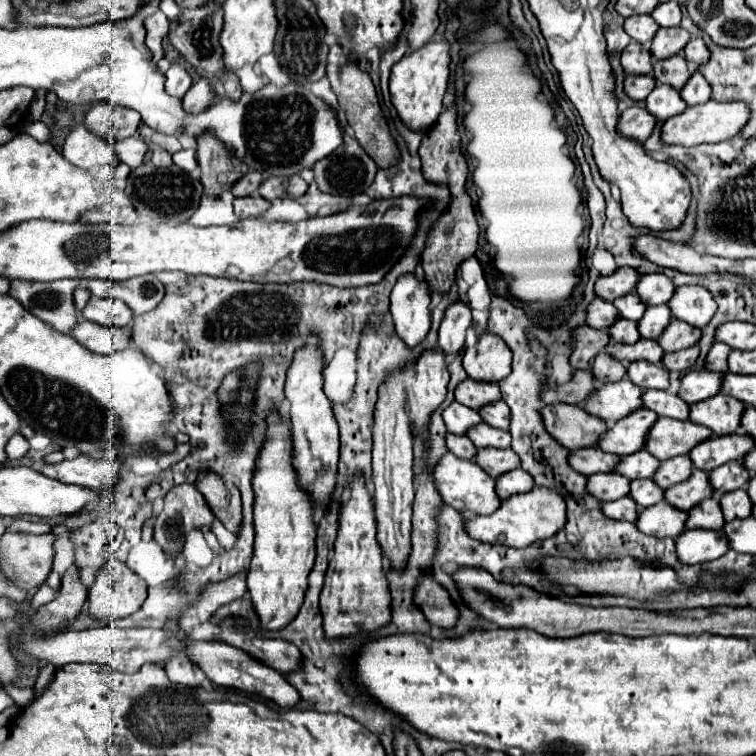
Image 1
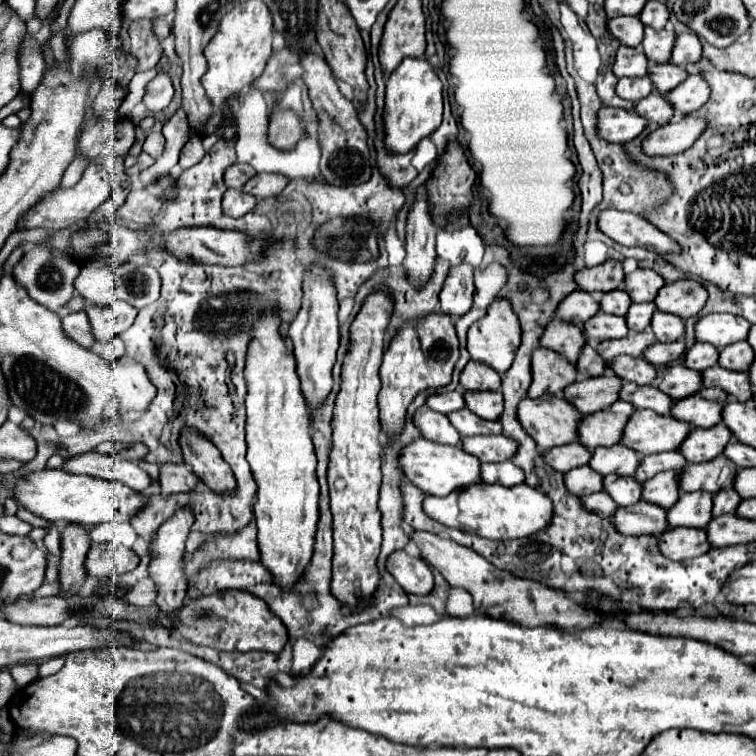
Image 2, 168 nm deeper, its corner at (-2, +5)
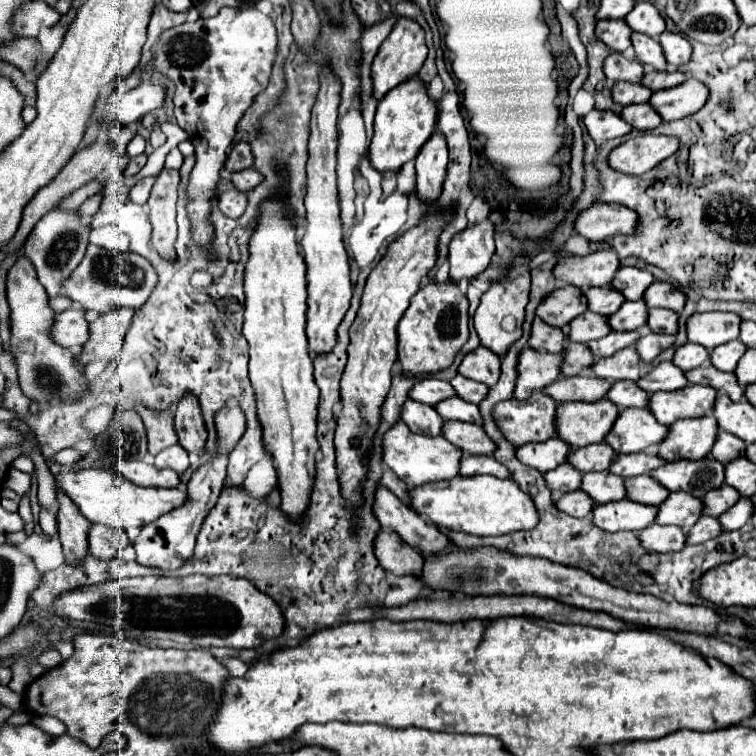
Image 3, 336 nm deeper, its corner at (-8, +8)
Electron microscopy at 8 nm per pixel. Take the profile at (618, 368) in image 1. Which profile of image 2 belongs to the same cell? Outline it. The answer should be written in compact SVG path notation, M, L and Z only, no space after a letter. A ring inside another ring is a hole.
M585 344L581 354L579 354L579 360L577 360L577 372L579 372L581 378L585 378L585 376L603 376L607 372L607 364L603 364L603 358L599 358L595 348Z

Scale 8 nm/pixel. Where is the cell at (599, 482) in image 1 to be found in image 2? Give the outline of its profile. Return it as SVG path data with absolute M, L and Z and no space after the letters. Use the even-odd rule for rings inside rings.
M579 466L565 472L563 480L565 480L567 492L575 496L587 496L593 492L599 492L599 482L603 482L603 476L595 474L595 470L591 470L589 466Z

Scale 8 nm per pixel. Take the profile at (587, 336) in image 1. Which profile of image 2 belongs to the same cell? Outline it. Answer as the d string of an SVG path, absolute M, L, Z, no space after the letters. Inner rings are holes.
M551 320L539 338L539 346L565 356L573 364L577 362L583 344L585 344L583 330L575 324L559 322L559 320Z

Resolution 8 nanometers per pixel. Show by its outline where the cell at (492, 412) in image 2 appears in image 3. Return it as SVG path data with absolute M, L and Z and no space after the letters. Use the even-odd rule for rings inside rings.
M463 375L453 377L453 379L451 379L451 385L455 387L455 391L457 391L457 395L459 395L461 399L465 399L465 401L469 401L469 403L475 403L475 405L479 405L481 399L485 399L485 395L487 395L487 391L489 391L489 387L477 383L477 381L471 381L471 379L463 377Z

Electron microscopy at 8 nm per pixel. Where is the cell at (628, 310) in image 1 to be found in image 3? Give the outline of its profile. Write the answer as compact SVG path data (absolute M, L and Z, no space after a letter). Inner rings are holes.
M607 285L607 287L591 287L591 289L583 291L583 293L585 293L589 309L597 311L601 315L617 313L617 309L621 309L621 303L627 301L619 291L613 291L611 285Z

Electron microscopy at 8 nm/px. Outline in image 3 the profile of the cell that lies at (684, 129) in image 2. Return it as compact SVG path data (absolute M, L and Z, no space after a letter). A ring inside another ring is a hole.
M647 133L629 139L621 143L617 149L613 149L609 155L609 165L629 175L641 175L653 169L663 159L675 155L677 149L679 149L679 139L673 139L669 135L661 137Z

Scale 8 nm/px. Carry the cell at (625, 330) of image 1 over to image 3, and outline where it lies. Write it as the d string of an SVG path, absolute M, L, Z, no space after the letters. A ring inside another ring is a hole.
M585 311L577 319L573 319L573 323L569 323L569 329L571 329L569 341L577 341L577 343L589 343L589 341L601 339L601 337L609 335L609 331L613 331L607 323L607 317L597 315L593 311Z

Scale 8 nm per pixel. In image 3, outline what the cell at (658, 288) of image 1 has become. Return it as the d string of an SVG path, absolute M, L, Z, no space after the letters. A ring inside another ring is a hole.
M621 267L617 271L617 277L611 281L611 287L621 291L629 301L637 301L641 295L645 295L645 287L649 287L653 281L655 277L647 269Z

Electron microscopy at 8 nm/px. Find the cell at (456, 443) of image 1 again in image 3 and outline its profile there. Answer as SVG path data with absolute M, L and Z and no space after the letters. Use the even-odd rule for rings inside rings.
M409 399L403 405L401 419L407 423L407 427L413 433L429 435L429 437L439 437L441 435L441 425L445 423L445 419L441 415L437 415L437 411L431 405L417 403L413 399Z

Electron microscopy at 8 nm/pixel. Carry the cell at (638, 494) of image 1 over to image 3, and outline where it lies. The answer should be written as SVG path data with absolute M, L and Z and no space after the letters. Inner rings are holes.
M611 471L585 473L581 489L589 493L595 503L611 503L625 499L625 479L621 479L621 475L613 475Z

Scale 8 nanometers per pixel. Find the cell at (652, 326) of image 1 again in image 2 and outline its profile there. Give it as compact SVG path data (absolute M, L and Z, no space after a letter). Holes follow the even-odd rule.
M643 302L643 304L633 304L629 312L625 314L627 328L633 332L643 332L651 324L651 314L655 312L653 302Z

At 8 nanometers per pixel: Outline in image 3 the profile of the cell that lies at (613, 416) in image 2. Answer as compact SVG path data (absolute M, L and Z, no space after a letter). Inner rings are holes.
M601 399L595 403L569 401L557 409L557 435L573 447L587 447L591 443L603 443L613 423L617 421L619 407Z

